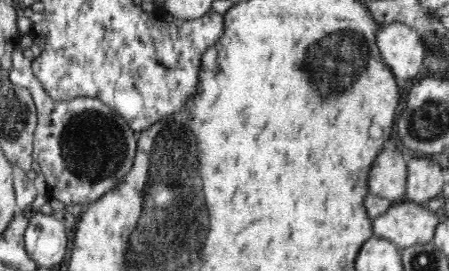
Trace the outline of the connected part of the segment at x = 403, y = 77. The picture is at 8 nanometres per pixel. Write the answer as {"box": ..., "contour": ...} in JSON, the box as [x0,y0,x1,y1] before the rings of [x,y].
{"box":[375,22,426,91],"contour":[[[392,22],[379,25],[375,38],[379,53],[398,81],[398,87],[410,91],[410,85],[420,78],[418,71],[426,55],[422,34],[409,25]]]}

